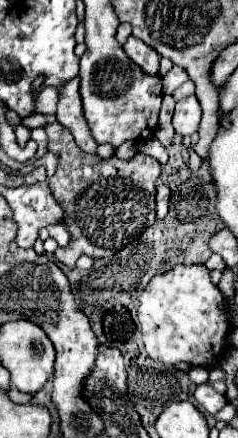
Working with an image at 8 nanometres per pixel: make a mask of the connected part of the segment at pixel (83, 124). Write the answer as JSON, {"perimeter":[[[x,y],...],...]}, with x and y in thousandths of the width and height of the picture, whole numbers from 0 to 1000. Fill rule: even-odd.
{"perimeter":[[[332,176],[290,180],[282,189],[265,189],[256,212],[248,212],[248,235],[239,235],[239,276],[256,285],[273,285],[307,313],[315,326],[366,345],[366,349],[399,349],[408,340],[408,322],[391,317],[374,285],[349,267],[349,235],[340,235],[340,212],[332,212]]]}

